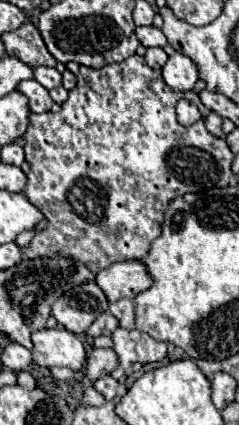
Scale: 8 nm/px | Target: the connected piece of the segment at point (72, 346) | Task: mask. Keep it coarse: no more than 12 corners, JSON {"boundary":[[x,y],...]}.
{"boundary":[[66,328],[32,334],[38,366],[86,364],[84,344]]}

